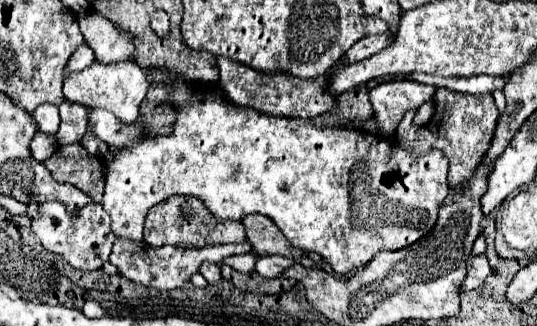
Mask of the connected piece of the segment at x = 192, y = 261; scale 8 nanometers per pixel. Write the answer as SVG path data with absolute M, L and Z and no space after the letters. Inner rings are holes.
M117 239L113 245L113 253L111 253L111 263L119 269L119 273L135 283L141 283L145 287L153 287L159 291L165 289L177 289L183 283L187 283L191 279L191 275L195 275L199 271L199 265L203 261L213 261L213 263L221 263L223 257L227 255L239 255L239 253L255 253L253 247L245 241L239 245L205 245L205 247L195 247L195 249L185 249L185 247L177 247L177 245L165 245L165 247L149 247L143 241L125 241L125 239Z

